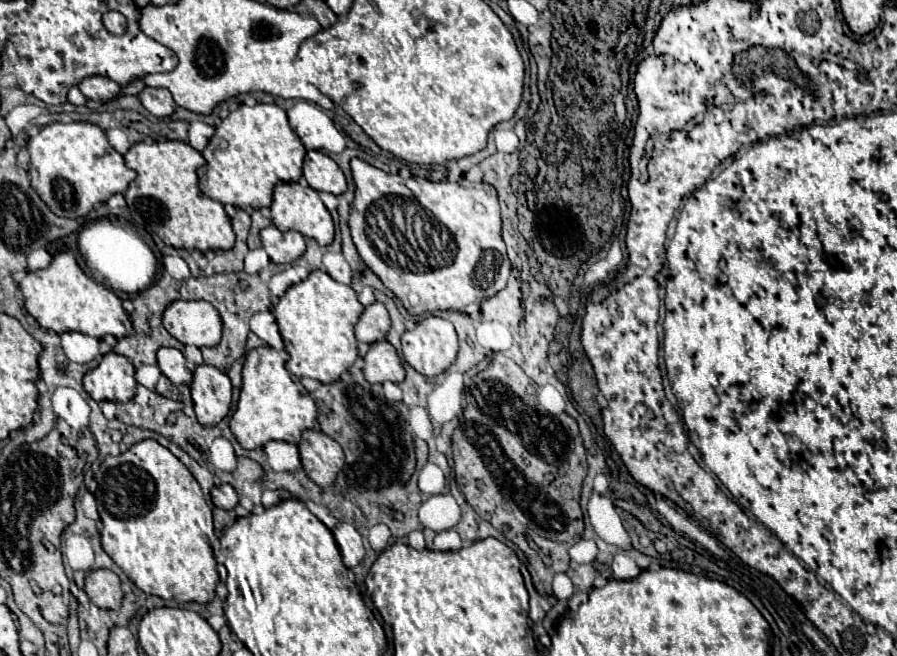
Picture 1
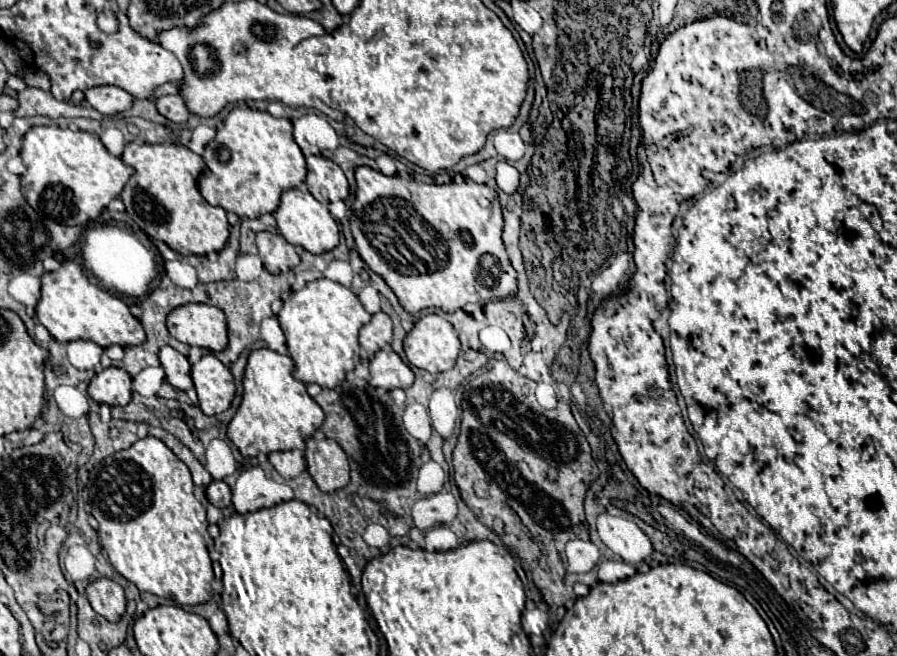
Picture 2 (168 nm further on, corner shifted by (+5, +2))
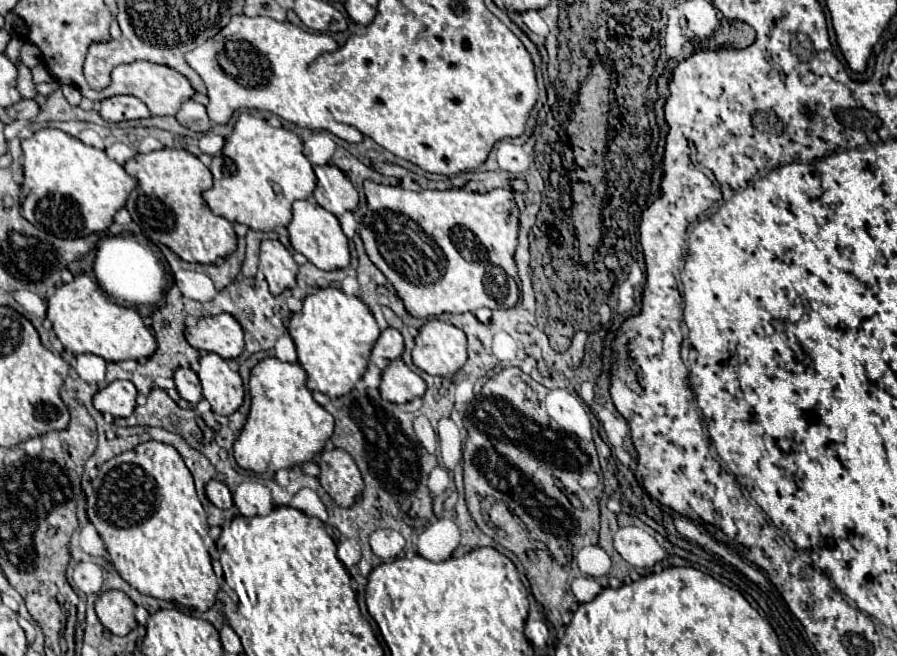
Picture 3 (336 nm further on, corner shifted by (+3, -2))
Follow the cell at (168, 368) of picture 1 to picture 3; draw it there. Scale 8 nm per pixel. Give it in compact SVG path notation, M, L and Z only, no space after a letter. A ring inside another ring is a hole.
M178 369L174 373L174 383L178 387L180 397L186 399L188 403L198 403L198 401L204 399L200 379L198 379L198 375L192 369Z

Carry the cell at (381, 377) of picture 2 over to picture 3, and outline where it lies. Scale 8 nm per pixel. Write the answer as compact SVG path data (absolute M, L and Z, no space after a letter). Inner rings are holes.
M402 359L392 361L382 373L380 395L384 401L408 403L416 397L422 397L424 391L426 391L424 379L412 369L408 369Z

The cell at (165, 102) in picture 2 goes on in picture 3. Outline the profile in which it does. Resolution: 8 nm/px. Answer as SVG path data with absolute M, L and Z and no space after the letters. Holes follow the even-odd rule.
M186 101L180 111L176 113L176 119L180 125L196 131L196 133L208 133L212 129L210 117L206 113L206 107L196 101Z

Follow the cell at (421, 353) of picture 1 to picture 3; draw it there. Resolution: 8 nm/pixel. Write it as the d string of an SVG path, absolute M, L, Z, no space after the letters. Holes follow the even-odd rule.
M428 319L416 337L414 365L428 375L454 375L468 359L466 335L438 319Z

